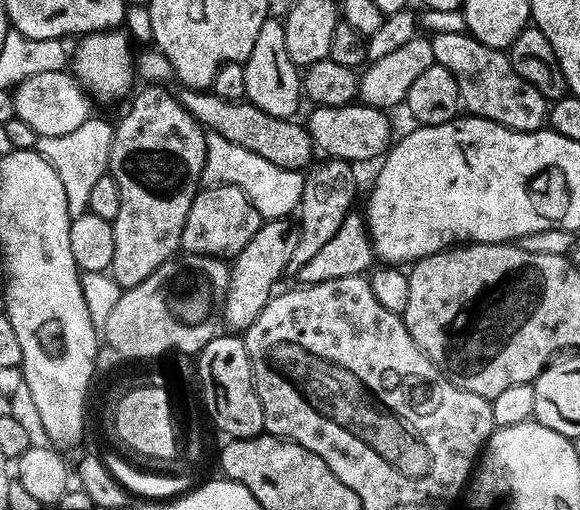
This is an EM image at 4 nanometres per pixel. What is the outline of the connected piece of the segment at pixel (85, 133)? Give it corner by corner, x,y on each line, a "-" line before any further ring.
91,117
80,125
80,129
72,129
72,133
64,133
60,137
41,137
37,140
36,150
56,169
56,177
60,177
60,185
64,185
64,197
68,197
68,213
71,219
87,214
88,196
92,193
96,181
107,174
110,166
110,150
115,124
105,123
102,119

